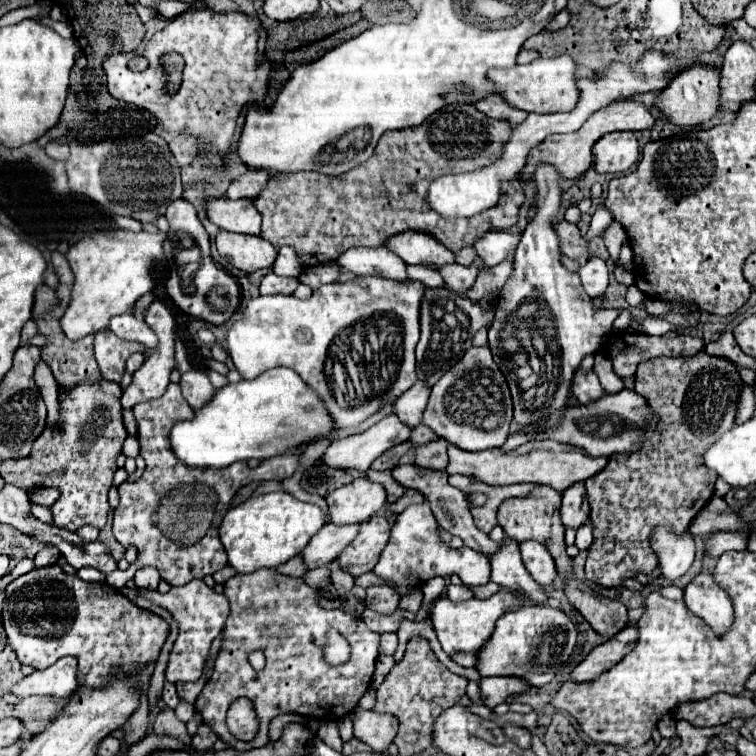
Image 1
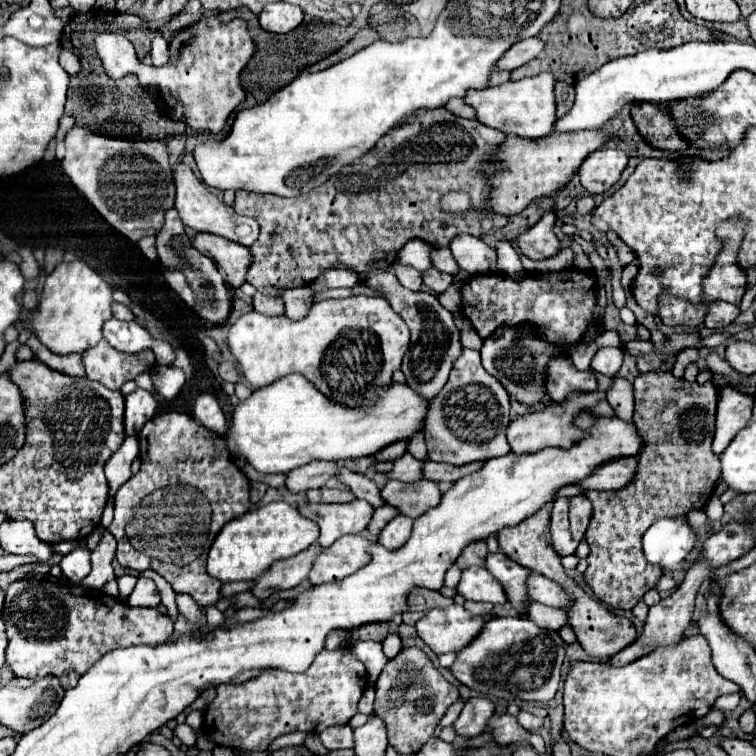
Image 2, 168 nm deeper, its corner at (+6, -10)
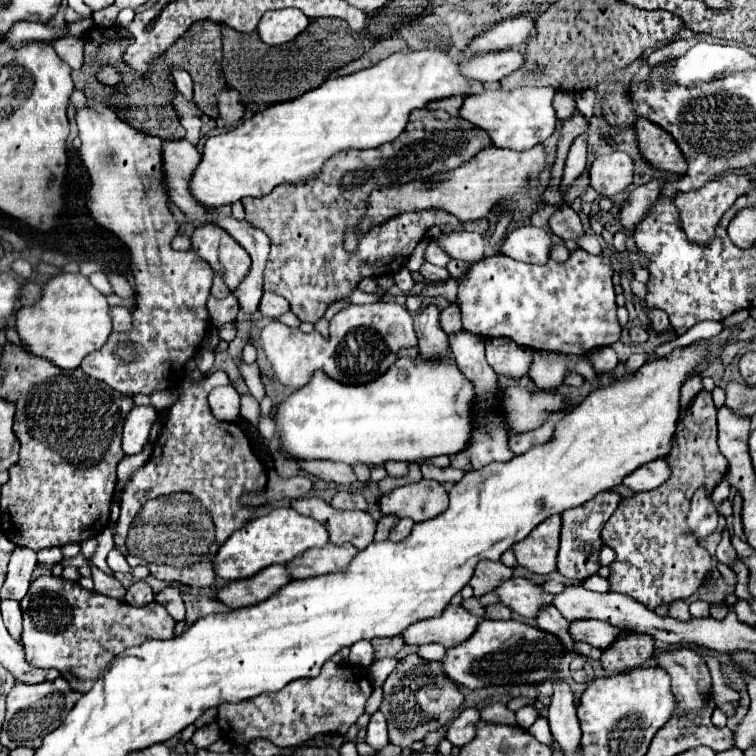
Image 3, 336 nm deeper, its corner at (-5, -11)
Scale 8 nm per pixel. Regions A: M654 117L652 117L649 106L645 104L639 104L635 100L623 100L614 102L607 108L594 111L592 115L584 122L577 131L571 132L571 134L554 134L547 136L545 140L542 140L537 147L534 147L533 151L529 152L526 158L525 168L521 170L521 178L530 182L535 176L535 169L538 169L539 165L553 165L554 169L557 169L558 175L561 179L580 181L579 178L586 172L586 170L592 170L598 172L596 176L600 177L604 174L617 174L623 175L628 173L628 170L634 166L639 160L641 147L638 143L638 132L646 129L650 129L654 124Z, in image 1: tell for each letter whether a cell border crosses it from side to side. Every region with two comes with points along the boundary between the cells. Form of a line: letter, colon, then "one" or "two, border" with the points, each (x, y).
A: two, border (637, 132), (619, 130), (606, 133), (591, 148), (592, 169)

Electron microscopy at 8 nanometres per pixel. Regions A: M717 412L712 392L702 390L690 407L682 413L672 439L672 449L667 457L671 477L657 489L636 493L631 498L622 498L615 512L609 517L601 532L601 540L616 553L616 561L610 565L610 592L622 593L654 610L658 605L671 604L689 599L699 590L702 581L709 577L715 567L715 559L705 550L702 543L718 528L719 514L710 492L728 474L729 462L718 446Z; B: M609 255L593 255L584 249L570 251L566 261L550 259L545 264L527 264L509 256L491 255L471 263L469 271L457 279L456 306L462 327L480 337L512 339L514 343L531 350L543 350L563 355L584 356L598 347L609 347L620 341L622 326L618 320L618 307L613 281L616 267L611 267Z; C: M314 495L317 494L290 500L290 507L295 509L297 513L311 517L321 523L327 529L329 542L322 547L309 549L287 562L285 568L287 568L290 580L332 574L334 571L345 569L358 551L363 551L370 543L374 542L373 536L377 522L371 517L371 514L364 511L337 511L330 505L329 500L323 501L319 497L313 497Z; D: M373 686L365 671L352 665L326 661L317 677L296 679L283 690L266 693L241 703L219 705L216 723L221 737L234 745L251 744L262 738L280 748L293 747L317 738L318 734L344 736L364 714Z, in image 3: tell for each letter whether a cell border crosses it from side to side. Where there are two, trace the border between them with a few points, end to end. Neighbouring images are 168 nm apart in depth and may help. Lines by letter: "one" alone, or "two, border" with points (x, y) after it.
A: two, border (709, 492), (701, 486), (690, 498), (686, 515), (688, 531), (701, 543)
B: one
C: two, border (329, 542), (335, 544), (349, 542), (358, 550)
D: one

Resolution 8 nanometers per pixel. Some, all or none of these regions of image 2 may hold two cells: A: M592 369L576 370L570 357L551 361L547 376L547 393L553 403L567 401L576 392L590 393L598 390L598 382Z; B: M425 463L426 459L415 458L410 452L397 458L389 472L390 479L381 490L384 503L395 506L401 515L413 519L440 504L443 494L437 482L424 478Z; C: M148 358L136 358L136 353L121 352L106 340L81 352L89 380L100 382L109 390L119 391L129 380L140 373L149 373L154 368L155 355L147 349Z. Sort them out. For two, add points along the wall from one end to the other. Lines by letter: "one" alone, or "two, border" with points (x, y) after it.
A: one
B: two, border (423, 478), (410, 482), (390, 479)
C: one

